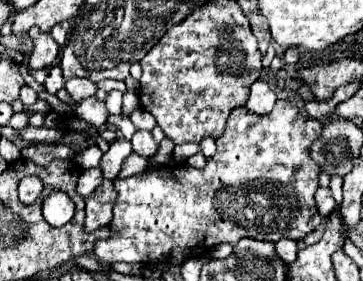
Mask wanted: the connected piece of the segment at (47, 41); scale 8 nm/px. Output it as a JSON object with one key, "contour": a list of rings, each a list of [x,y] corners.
{"contour":[[[32,28],[28,34],[34,42],[34,52],[28,62],[30,68],[38,70],[38,68],[50,68],[52,64],[56,64],[58,54],[60,54],[60,46],[56,44],[56,40],[48,32],[42,32],[36,28]]]}

